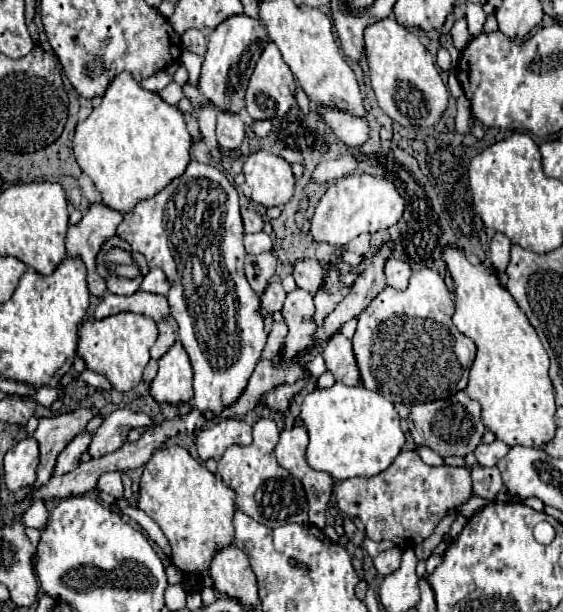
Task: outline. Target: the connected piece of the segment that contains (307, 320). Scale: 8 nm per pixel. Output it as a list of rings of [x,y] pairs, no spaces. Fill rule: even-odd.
[[[295,289],[287,293],[281,313],[289,327],[289,335],[286,336],[285,342],[285,359],[292,359],[295,353],[313,345],[311,337],[313,337],[313,331],[317,329],[313,321],[313,315],[315,315],[313,295],[303,289]]]

